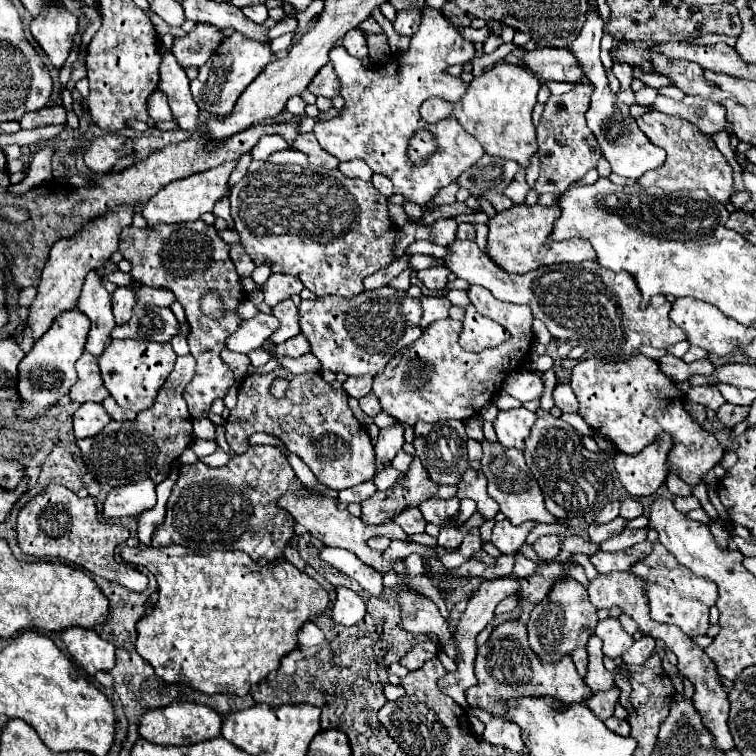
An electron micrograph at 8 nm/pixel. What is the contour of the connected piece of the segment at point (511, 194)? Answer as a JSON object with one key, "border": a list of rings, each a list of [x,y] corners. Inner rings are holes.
{"border":[[[521,171],[521,173],[513,179],[513,183],[505,189],[505,195],[507,195],[515,205],[521,205],[521,203],[525,203],[527,193],[529,193],[529,185],[527,185],[525,173]]]}

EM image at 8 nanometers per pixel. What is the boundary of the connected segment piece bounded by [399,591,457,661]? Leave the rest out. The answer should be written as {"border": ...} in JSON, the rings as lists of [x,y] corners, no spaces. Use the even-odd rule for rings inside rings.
{"border":[[[403,591],[399,595],[399,603],[401,603],[403,627],[411,633],[437,635],[441,649],[453,661],[457,661],[457,645],[453,643],[453,633],[449,631],[449,623],[441,617],[437,605],[431,599],[423,597],[419,593],[409,593],[409,591]]]}

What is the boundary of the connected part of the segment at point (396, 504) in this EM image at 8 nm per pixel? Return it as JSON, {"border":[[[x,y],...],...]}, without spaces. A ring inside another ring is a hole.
{"border":[[[413,459],[413,463],[410,464],[409,469],[391,489],[387,491],[375,491],[369,499],[365,499],[361,503],[363,507],[363,513],[361,513],[361,521],[365,525],[383,525],[385,521],[391,521],[393,515],[397,515],[397,511],[405,511],[405,507],[419,507],[419,503],[423,503],[423,499],[431,499],[431,497],[437,497],[437,499],[453,499],[453,495],[457,493],[457,487],[449,487],[449,485],[435,485],[425,467],[421,465],[419,459]]]}

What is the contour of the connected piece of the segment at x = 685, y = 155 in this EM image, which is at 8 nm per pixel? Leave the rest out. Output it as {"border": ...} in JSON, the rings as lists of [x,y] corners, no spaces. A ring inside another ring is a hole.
{"border":[[[659,111],[643,113],[637,119],[641,131],[661,149],[667,151],[667,159],[659,169],[647,171],[641,179],[641,187],[659,187],[665,193],[675,193],[681,189],[705,189],[711,199],[719,201],[721,205],[729,203],[731,191],[733,191],[733,177],[731,177],[731,165],[723,157],[723,153],[717,149],[715,141],[707,135],[701,135],[693,123],[675,117],[675,115],[665,115]]]}

